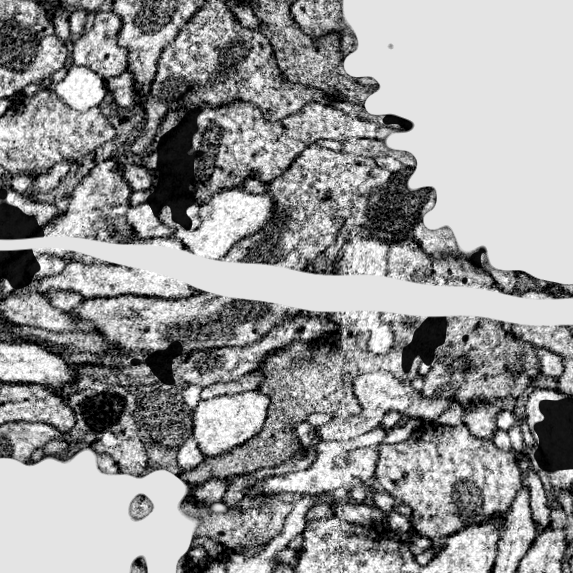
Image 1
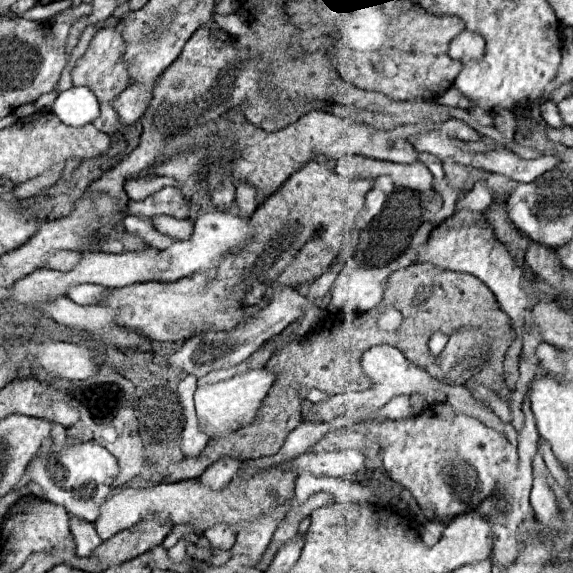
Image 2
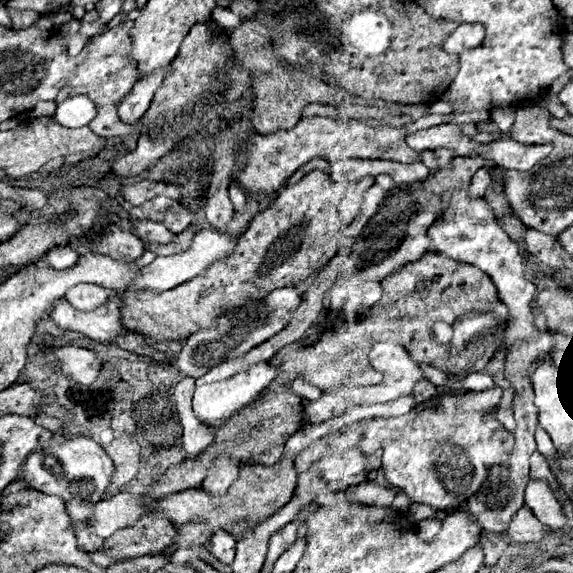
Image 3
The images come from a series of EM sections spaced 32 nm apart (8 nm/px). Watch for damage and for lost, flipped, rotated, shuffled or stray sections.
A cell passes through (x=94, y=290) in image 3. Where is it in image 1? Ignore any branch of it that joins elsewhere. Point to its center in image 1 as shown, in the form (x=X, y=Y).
(x=65, y=301)

